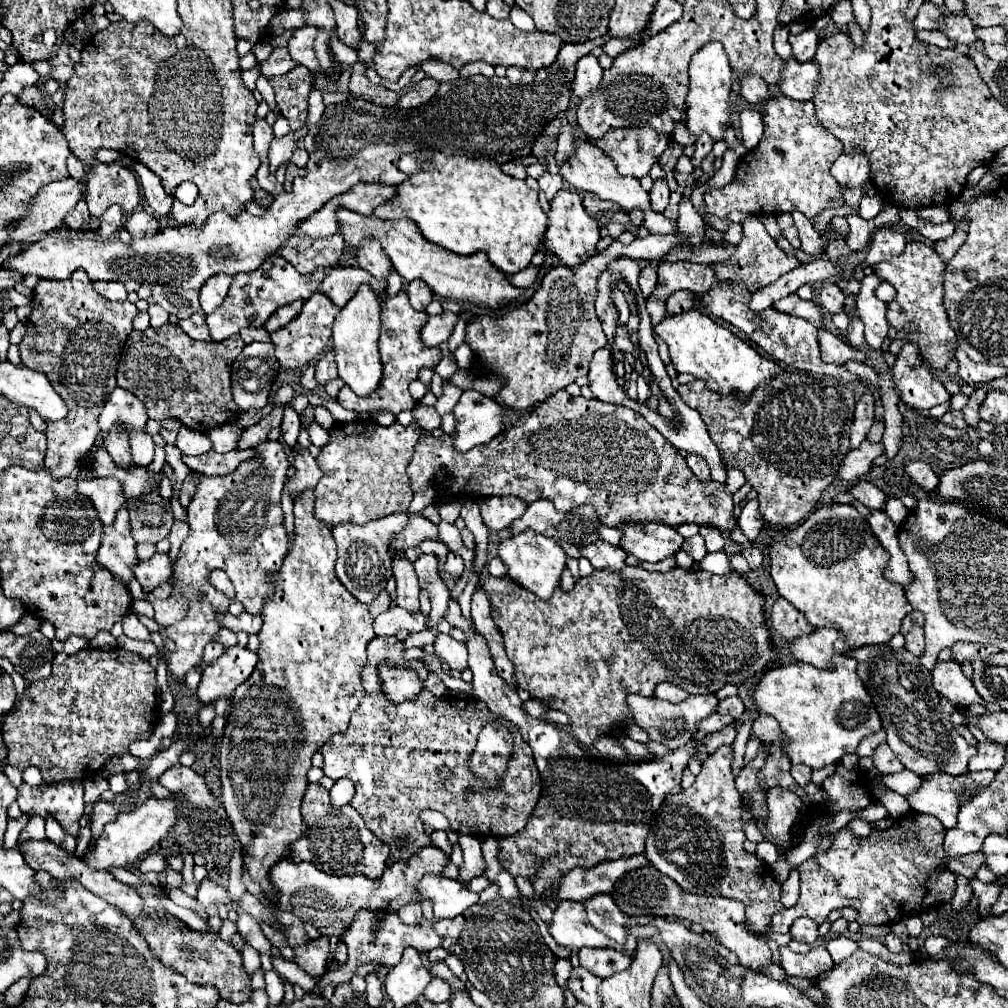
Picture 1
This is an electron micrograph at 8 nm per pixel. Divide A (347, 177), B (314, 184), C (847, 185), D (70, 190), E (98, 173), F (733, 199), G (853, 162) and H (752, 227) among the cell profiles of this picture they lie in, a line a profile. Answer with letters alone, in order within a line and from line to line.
A B
C G
D
E
F
H

